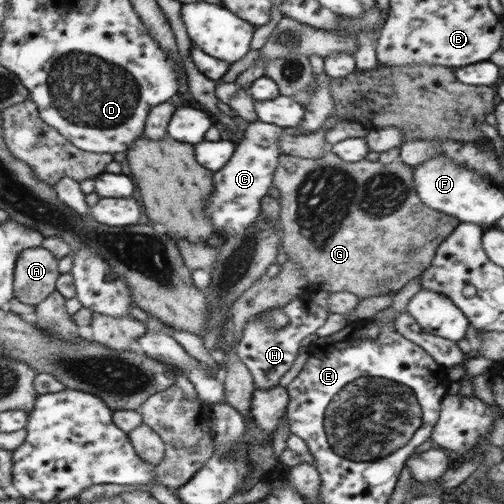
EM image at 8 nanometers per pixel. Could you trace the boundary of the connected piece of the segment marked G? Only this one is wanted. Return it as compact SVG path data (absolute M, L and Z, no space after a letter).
M330 149L324 157L318 159L306 159L303 157L280 156L276 173L273 175L273 186L280 191L280 221L281 230L284 233L282 250L286 252L287 258L290 258L294 264L298 264L304 274L306 274L307 282L310 285L318 284L327 287L332 293L348 292L358 296L361 300L379 295L395 295L409 281L420 276L428 267L436 256L436 248L444 242L444 239L452 233L458 226L458 218L454 218L429 208L417 196L415 185L413 182L413 171L411 167L397 160L389 164L381 164L380 162L370 162L368 160L345 162Z

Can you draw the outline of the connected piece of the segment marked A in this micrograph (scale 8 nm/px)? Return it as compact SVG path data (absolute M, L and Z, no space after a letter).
M40 246L18 254L13 274L13 296L24 304L37 305L56 291L60 276L58 259Z

